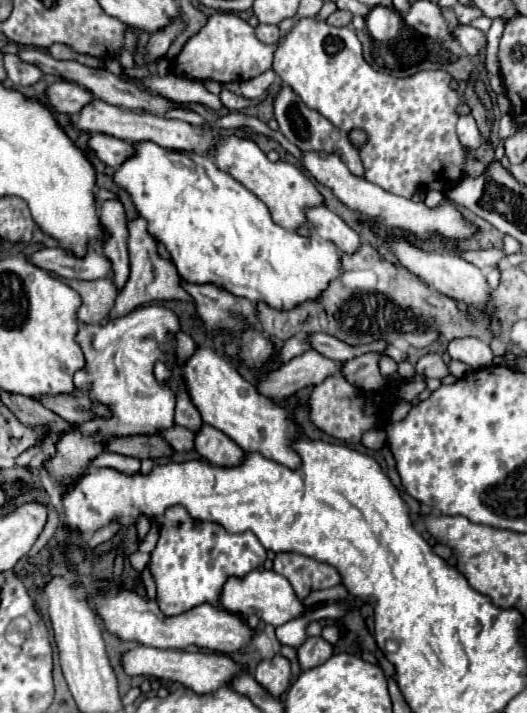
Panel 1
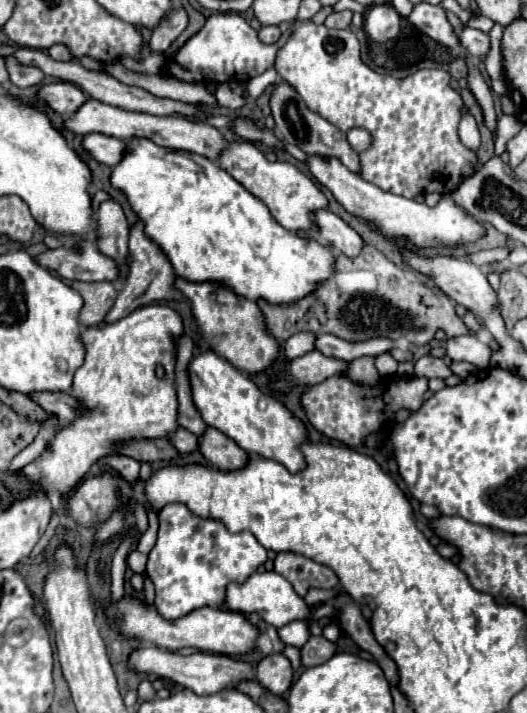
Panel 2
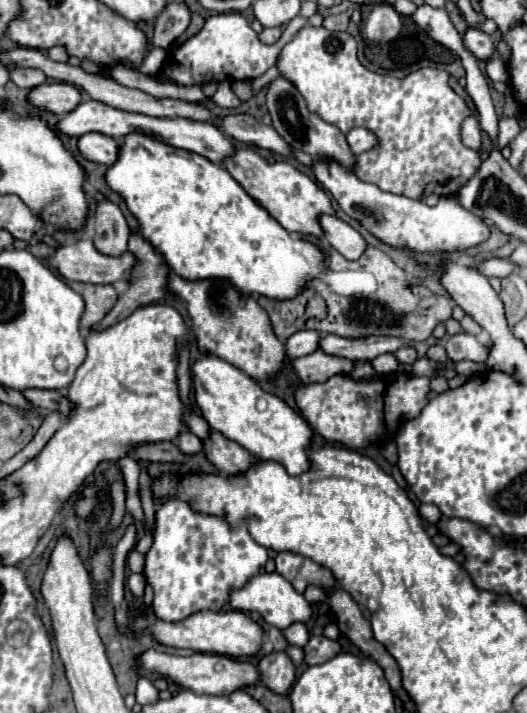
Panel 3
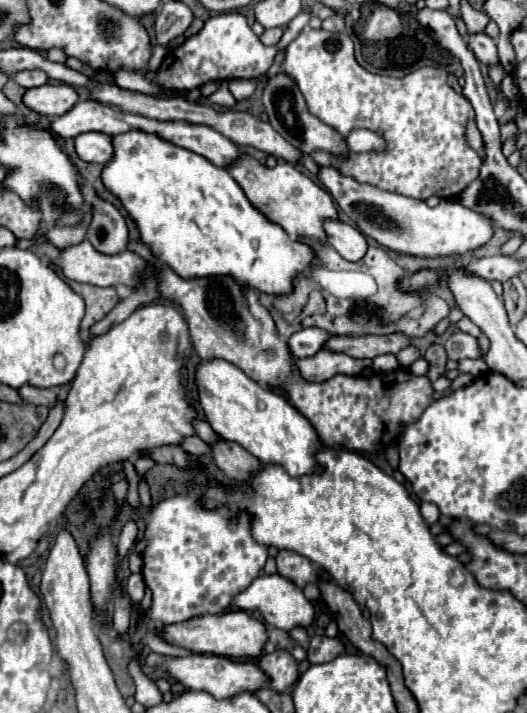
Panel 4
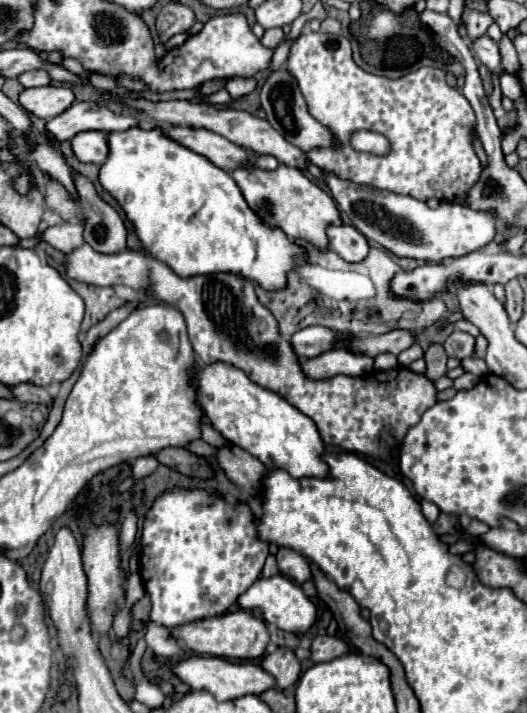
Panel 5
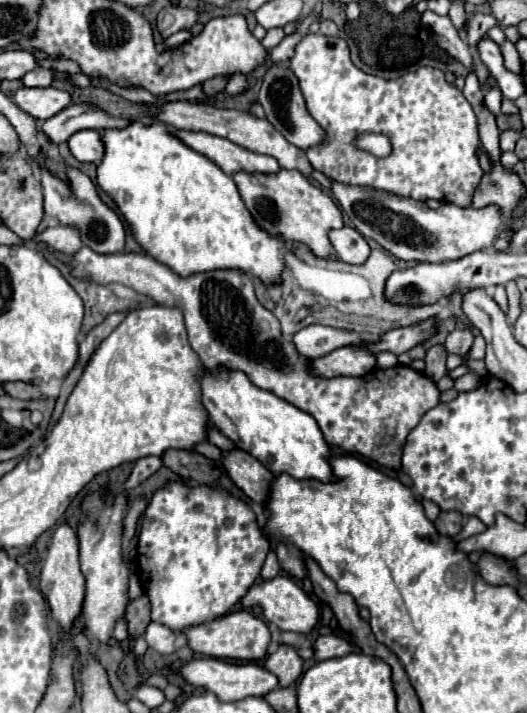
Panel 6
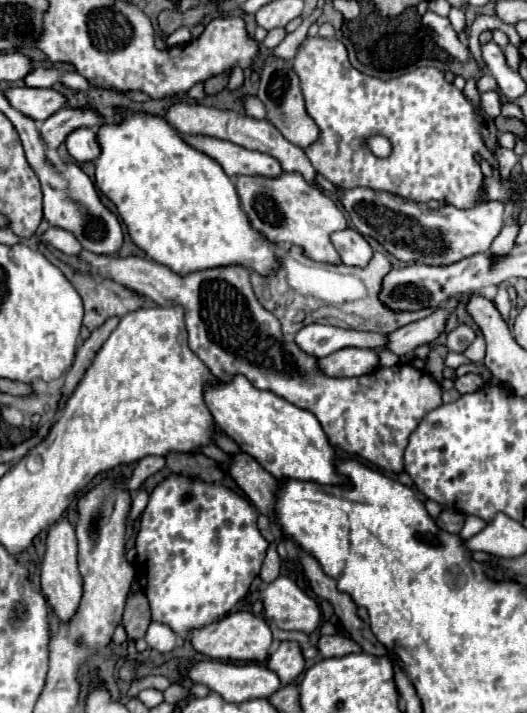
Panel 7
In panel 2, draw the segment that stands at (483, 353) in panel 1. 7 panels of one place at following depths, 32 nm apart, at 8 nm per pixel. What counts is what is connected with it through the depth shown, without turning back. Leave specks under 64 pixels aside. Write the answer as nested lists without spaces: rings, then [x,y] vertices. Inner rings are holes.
[[[466,334],[466,336],[456,336],[456,338],[450,338],[446,342],[446,354],[454,360],[454,362],[470,362],[478,368],[488,368],[488,360],[490,360],[490,354],[492,350],[486,346],[482,348],[482,342],[478,342],[476,336],[472,334]]]

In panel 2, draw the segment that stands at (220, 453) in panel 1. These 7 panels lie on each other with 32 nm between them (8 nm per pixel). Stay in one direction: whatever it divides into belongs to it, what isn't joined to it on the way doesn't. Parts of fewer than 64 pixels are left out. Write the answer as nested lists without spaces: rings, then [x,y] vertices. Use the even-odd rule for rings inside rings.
[[[206,428],[204,436],[200,436],[200,452],[214,468],[222,472],[240,470],[250,460],[246,450],[242,450],[234,440],[230,440],[216,428]]]

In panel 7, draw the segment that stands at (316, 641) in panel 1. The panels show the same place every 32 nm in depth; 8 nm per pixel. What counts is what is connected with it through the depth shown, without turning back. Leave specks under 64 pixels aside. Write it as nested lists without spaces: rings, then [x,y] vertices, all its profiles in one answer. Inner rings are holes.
[[[322,636],[318,642],[318,650],[322,658],[362,652],[362,648],[352,638],[346,638],[346,636]]]

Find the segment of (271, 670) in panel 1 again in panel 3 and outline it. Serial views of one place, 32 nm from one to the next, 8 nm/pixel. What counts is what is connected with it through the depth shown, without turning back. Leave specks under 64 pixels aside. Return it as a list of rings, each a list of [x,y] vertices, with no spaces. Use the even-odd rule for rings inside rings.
[[[286,652],[266,654],[258,662],[262,684],[276,694],[286,694],[296,680],[296,668]]]

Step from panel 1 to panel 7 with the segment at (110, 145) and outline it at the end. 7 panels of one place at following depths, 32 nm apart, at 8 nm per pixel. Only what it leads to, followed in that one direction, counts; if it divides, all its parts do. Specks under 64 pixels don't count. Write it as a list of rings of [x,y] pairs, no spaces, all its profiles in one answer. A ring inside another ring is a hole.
[[[90,128],[72,130],[64,144],[66,144],[70,156],[78,162],[96,160],[96,156],[100,154],[100,146],[96,144],[96,134]]]

